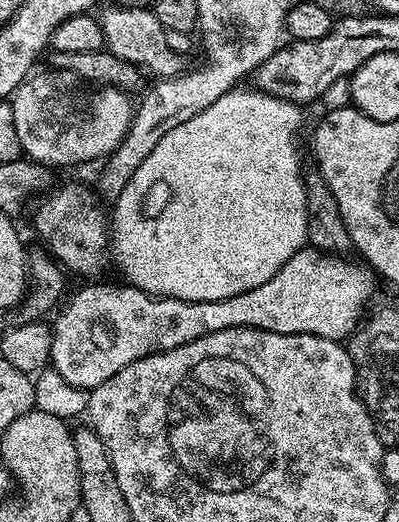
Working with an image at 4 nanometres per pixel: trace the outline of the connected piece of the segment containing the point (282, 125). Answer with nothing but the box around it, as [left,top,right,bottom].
[111,87,307,301]

